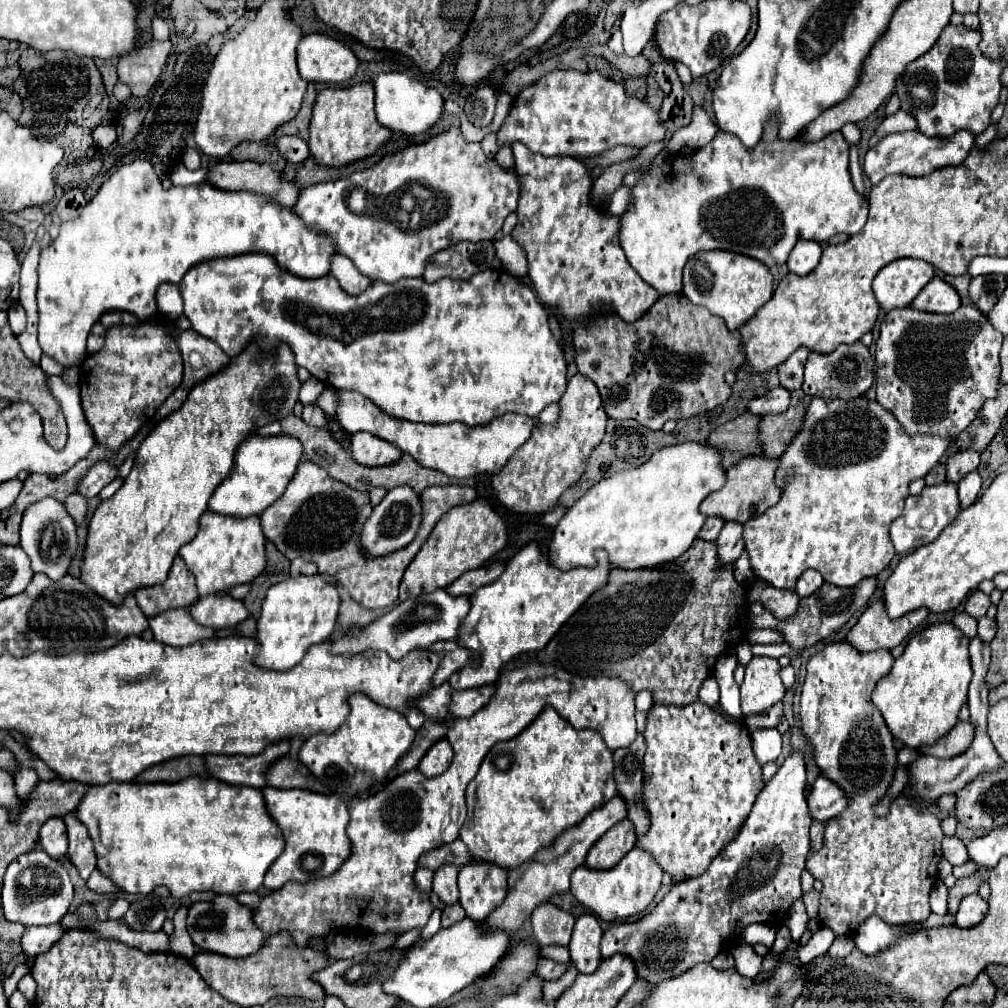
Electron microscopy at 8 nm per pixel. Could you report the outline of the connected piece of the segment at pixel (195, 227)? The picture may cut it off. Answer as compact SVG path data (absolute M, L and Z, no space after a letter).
M134 161L130 165L122 165L118 167L110 179L98 189L98 193L94 195L94 199L82 209L80 217L74 219L74 221L66 221L60 225L60 235L56 241L50 243L50 247L46 247L42 253L40 253L40 267L38 267L38 315L40 315L40 329L38 329L38 341L40 341L40 347L46 355L54 357L58 363L66 365L66 367L72 367L72 365L78 365L78 361L86 355L86 337L92 329L92 325L102 317L100 313L108 313L108 311L128 311L132 315L136 315L138 319L146 321L150 317L154 317L158 313L156 309L156 289L160 283L180 283L180 279L184 277L184 273L200 263L200 261L208 261L208 259L214 259L214 257L232 257L232 255L242 255L242 253L248 253L248 251L264 251L268 255L274 255L280 263L280 267L288 269L290 273L298 275L298 277L304 277L304 279L318 279L318 277L324 277L330 273L330 257L336 253L334 249L334 241L330 241L330 237L326 237L324 233L318 233L318 229L310 229L310 225L302 225L302 219L300 217L294 217L294 211L292 209L282 209L282 205L278 205L278 201L270 201L270 197L262 197L260 193L250 193L250 191L222 191L222 189L216 189L212 187L210 183L202 183L200 187L198 185L188 185L188 187L170 187L170 189L164 189L158 175L154 173L150 161Z

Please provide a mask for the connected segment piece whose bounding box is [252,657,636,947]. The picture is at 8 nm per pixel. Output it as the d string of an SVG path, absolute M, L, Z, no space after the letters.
M514 659L508 661L498 681L494 683L494 699L490 699L478 713L474 713L468 719L454 719L450 725L446 739L450 741L454 749L454 761L438 777L426 779L424 775L418 775L418 769L402 773L394 777L390 783L386 783L378 793L370 795L368 799L360 799L356 803L350 801L350 821L348 821L348 837L352 841L352 853L344 861L344 865L332 873L330 877L322 877L318 881L310 881L306 885L298 885L290 881L290 885L282 885L282 889L272 891L270 895L262 897L262 901L252 909L254 923L258 929L262 929L266 935L288 931L292 941L298 947L306 947L312 937L324 939L326 935L338 931L338 929L362 929L374 935L402 935L410 929L422 929L426 921L430 919L434 907L430 903L430 893L420 891L414 885L414 871L418 867L420 855L458 839L458 831L466 821L466 785L476 777L478 767L488 753L488 749L498 741L508 741L516 737L522 729L526 729L542 711L542 707L554 707L574 729L592 729L602 735L608 749L626 747L636 737L636 721L634 721L634 691L620 679L620 677L578 677L570 675L568 671L538 663L536 659Z

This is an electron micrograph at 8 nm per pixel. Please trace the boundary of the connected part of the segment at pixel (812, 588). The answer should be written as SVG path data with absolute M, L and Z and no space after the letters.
M808 569L808 571L804 571L802 577L798 579L798 583L796 583L796 593L798 593L800 597L810 597L810 595L814 595L814 593L822 587L822 583L824 583L822 575L820 575L818 571L814 571L814 569Z

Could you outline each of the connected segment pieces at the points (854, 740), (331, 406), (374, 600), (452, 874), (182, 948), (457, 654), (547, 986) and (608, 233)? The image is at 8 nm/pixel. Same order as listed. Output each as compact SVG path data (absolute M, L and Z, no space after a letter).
M846 641L832 643L808 661L808 675L802 683L800 729L812 745L814 763L820 767L822 775L838 783L848 799L848 807L834 819L826 821L822 847L818 851L810 851L806 859L806 869L812 873L812 877L824 883L820 891L818 921L820 925L830 927L836 935L850 935L870 915L878 915L888 925L924 921L930 915L928 895L938 883L938 861L942 857L940 841L944 837L940 829L940 819L936 815L912 809L906 795L896 795L890 811L884 817L874 815L872 809L886 795L898 767L898 749L894 745L894 737L890 737L890 729L886 729L882 713L878 713L878 707L870 699L878 681L886 677L886 673L890 673L892 663L894 659L890 651L858 653Z
M326 387L324 393L316 399L316 405L322 407L324 413L334 415L334 413L336 413L336 399L338 399L338 397L336 397L336 391L334 391L332 387Z
M302 459L282 497L260 513L262 533L288 559L304 557L306 561L316 563L322 575L336 577L340 585L350 593L350 597L360 605L364 605L366 609L392 607L398 599L398 585L404 575L404 569L420 551L422 543L428 539L436 521L448 509L476 499L476 491L466 485L446 485L446 487L436 485L424 489L420 495L424 515L422 515L422 527L418 529L414 541L406 545L406 549L366 561L358 547L358 535L364 527L364 521L372 513L368 493L358 493L350 489L348 485L326 475L318 465Z
M442 865L440 869L436 869L434 873L434 881L432 881L432 891L448 905L454 905L458 901L458 867L454 865Z
M181 906L173 917L174 931L170 935L170 951L176 951L178 955L192 959L196 953L196 947L194 947L186 928L187 915L188 908Z
M438 641L428 651L442 653L438 673L434 673L434 683L432 683L434 687L440 687L454 671L462 669L470 659L470 653L466 649L462 649L456 641Z
M570 963L570 969L568 969L560 979L556 979L556 981L544 981L544 983L542 983L542 997L544 997L544 1001L546 1001L546 1003L556 1001L556 999L562 995L562 989L566 989L566 987L576 979L576 975L578 975L578 971L576 971L576 967Z
M512 145L512 151L516 157L514 169L522 175L518 225L514 227L512 237L526 249L528 277L532 279L538 297L570 321L586 317L586 313L590 313L592 305L598 301L610 301L616 313L628 323L642 317L642 313L646 313L654 301L658 301L658 293L630 267L618 241L620 219L604 217L590 205L592 179L588 169L574 157L542 157L540 153L530 153L526 145Z

